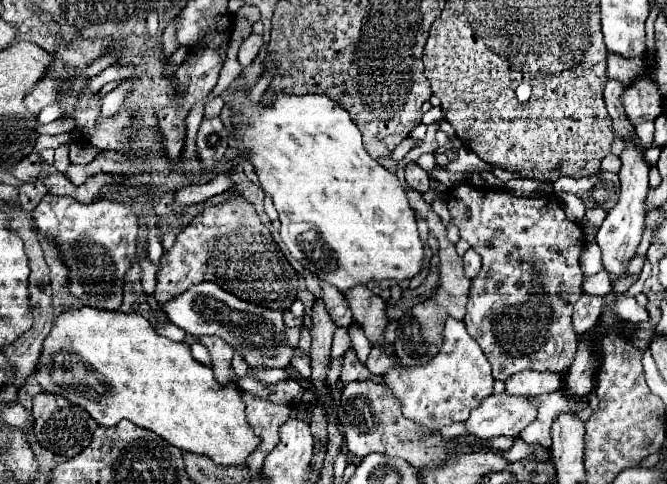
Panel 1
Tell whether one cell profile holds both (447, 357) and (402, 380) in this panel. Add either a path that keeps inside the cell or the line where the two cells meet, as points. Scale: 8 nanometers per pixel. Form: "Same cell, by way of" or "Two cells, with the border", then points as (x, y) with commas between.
Same cell, by way of (430, 383)

